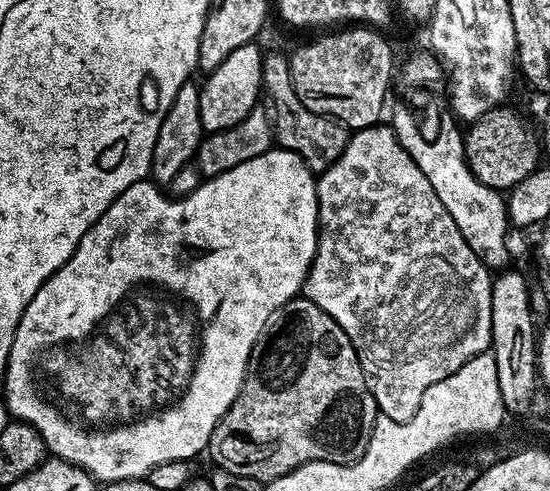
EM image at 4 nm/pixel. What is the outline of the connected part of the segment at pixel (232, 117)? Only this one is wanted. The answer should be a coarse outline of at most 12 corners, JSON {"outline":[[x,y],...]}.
{"outline":[[263,49],[231,51],[200,86],[206,134],[258,106]]}

